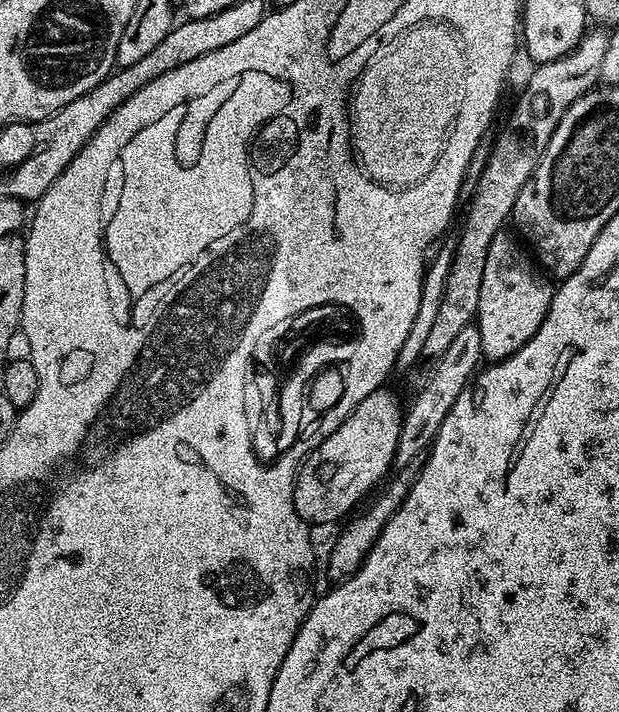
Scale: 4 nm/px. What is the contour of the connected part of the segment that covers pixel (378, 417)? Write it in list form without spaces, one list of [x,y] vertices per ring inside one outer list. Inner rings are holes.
[[[385,386],[374,390],[301,463],[292,497],[298,515],[309,525],[332,524],[340,520],[388,471],[393,471],[393,460],[403,426],[405,409],[400,400]]]

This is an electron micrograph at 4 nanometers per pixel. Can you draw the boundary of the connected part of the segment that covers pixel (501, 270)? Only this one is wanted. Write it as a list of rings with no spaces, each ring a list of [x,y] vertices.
[[[501,230],[494,242],[490,242],[490,254],[486,254],[486,274],[482,274],[482,294],[476,311],[475,323],[481,332],[483,359],[488,362],[499,362],[522,350],[522,346],[538,334],[552,305],[553,281],[537,267],[521,241],[509,232]]]

